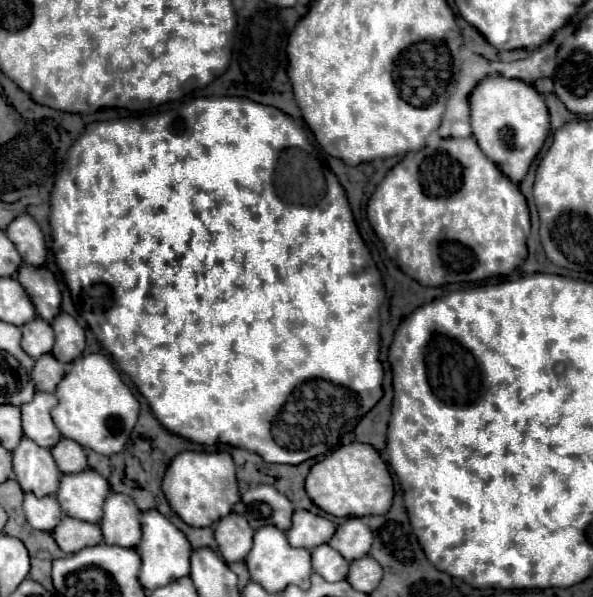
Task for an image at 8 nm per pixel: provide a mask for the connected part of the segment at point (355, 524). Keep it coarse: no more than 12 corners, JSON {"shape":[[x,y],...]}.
{"shape":[[361,518],[337,528],[329,546],[351,562],[365,556],[373,534]]}

